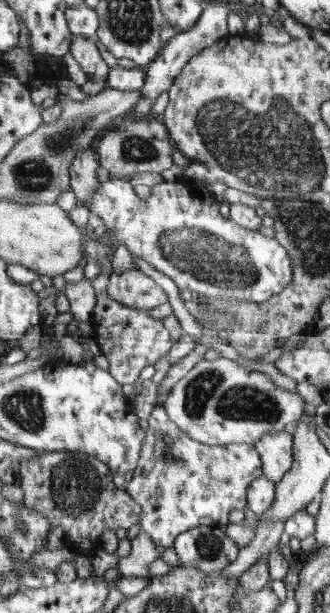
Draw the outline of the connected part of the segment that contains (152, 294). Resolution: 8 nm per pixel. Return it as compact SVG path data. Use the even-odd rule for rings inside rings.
M137 268L118 274L112 272L106 286L114 299L136 309L148 310L170 303L170 295L166 290Z

